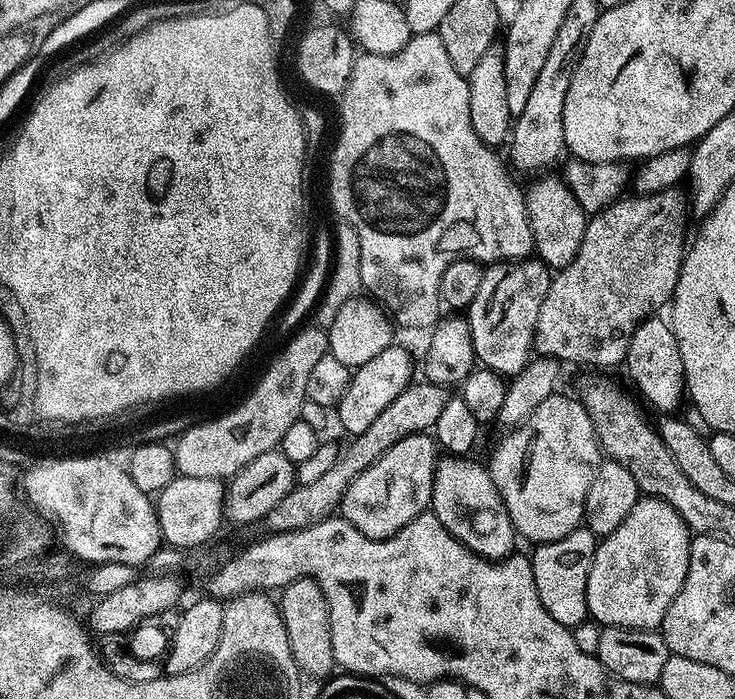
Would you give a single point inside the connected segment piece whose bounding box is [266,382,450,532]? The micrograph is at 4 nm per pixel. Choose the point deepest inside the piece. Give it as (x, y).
(415, 411)

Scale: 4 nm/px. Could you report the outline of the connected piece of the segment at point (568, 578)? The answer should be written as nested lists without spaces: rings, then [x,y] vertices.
[[[581,526],[566,534],[566,538],[549,544],[535,545],[536,553],[531,553],[534,586],[538,586],[538,598],[542,598],[542,606],[550,610],[550,618],[554,618],[554,622],[562,622],[562,626],[567,628],[573,629],[589,619],[586,586],[597,543],[597,536]]]

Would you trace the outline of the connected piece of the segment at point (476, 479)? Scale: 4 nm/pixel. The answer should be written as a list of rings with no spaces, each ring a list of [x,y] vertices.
[[[451,454],[441,455],[437,459],[430,510],[445,530],[465,544],[475,556],[499,562],[513,555],[515,548],[512,547],[518,541],[518,533],[510,522],[510,514],[498,486],[494,486],[491,471],[468,459],[472,458]]]

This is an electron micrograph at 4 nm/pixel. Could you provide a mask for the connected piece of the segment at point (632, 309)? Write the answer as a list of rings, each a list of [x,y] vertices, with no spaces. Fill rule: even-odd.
[[[679,187],[667,188],[661,192],[655,192],[650,196],[631,194],[632,196],[612,201],[607,208],[601,212],[595,213],[587,221],[585,226],[585,237],[582,238],[582,244],[578,249],[578,254],[570,265],[559,269],[551,277],[549,292],[546,294],[545,301],[542,302],[542,308],[538,313],[538,320],[535,335],[535,351],[541,357],[563,362],[568,364],[589,364],[592,368],[612,368],[615,364],[623,365],[628,358],[628,347],[630,338],[634,330],[640,323],[649,316],[657,315],[660,307],[667,305],[672,299],[674,290],[678,286],[680,277],[680,267],[684,265],[684,253],[686,251],[686,240],[684,244],[684,219],[690,216],[690,204],[686,199],[685,193]]]

